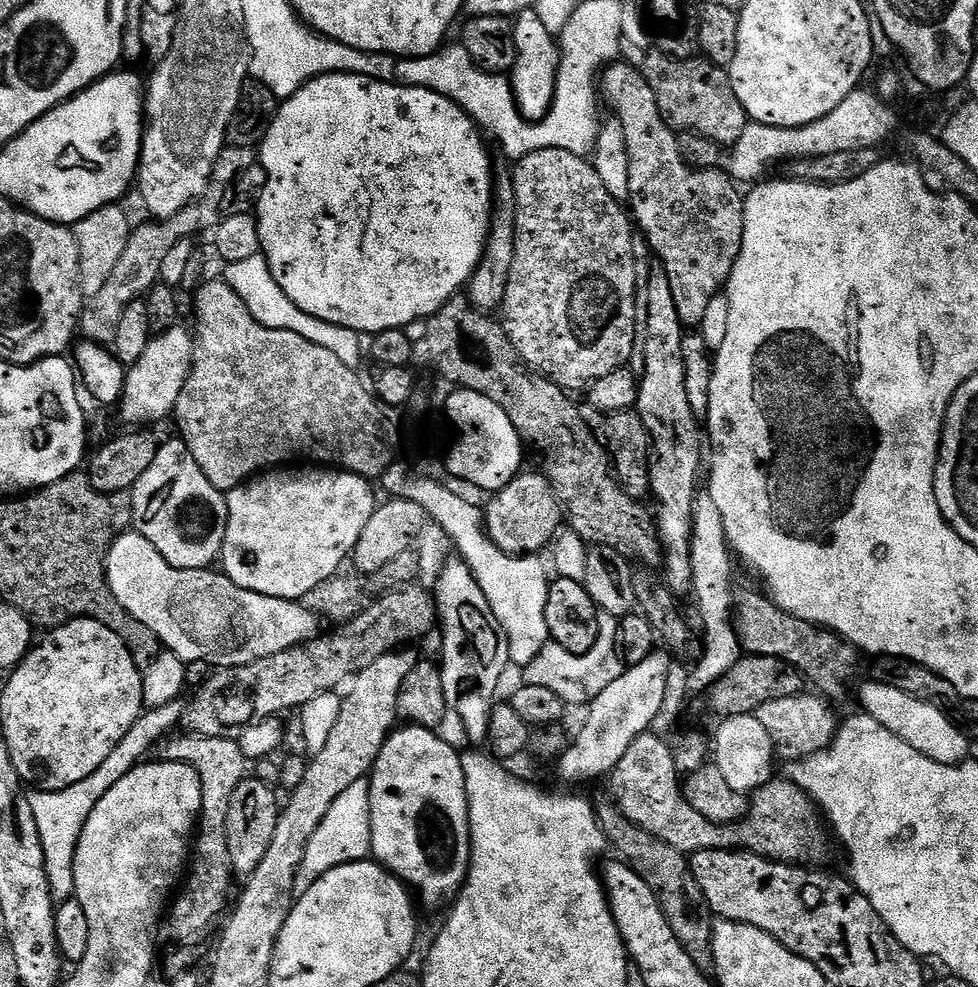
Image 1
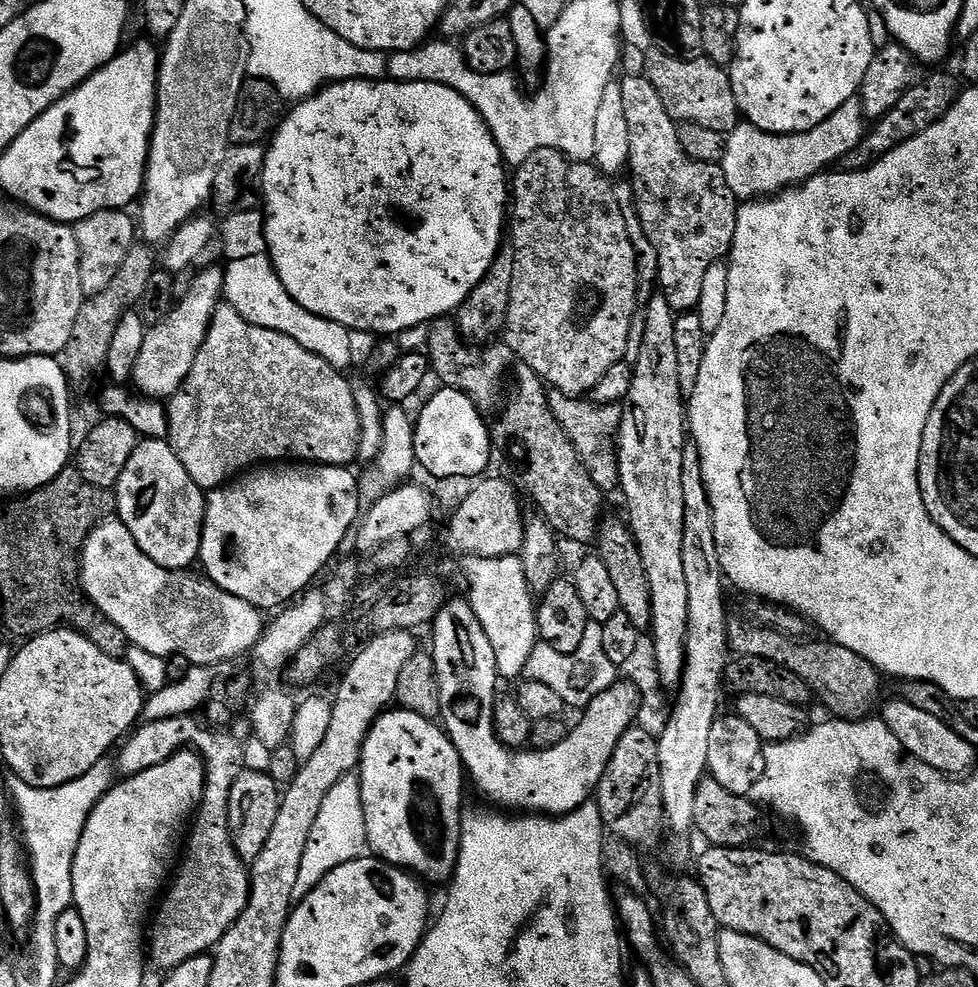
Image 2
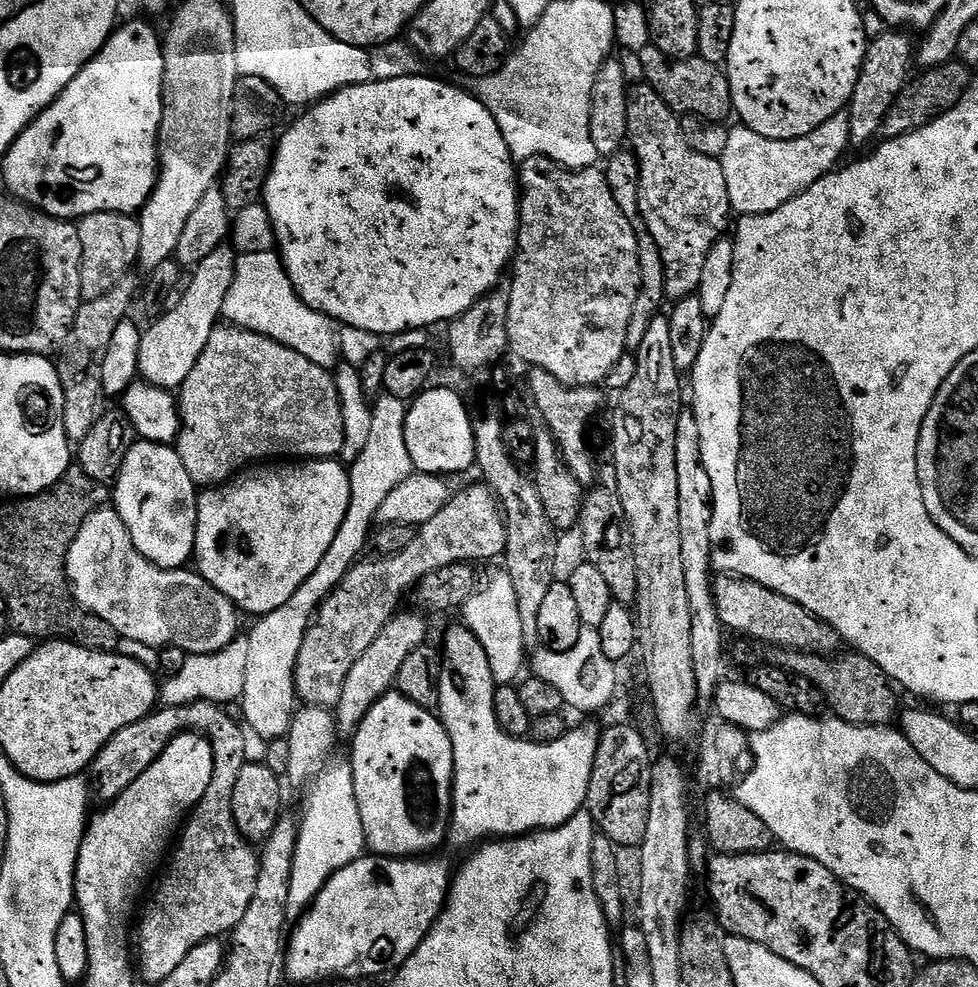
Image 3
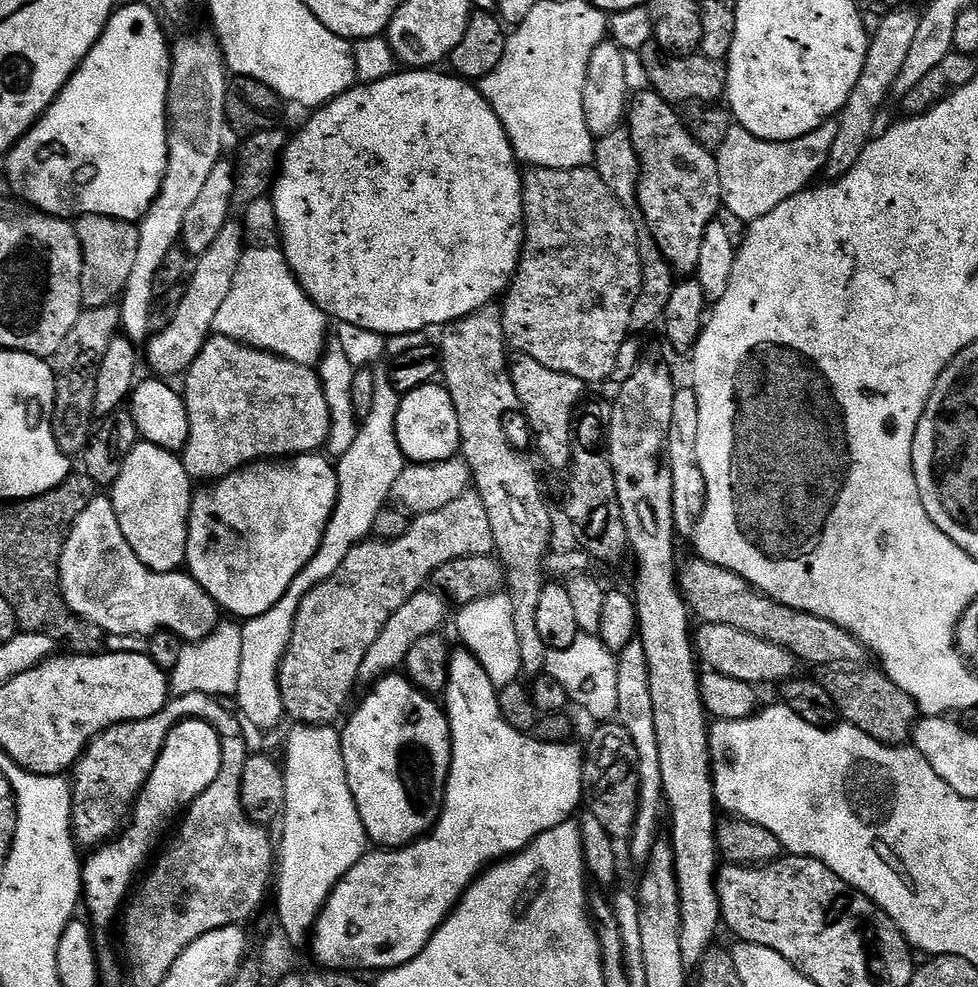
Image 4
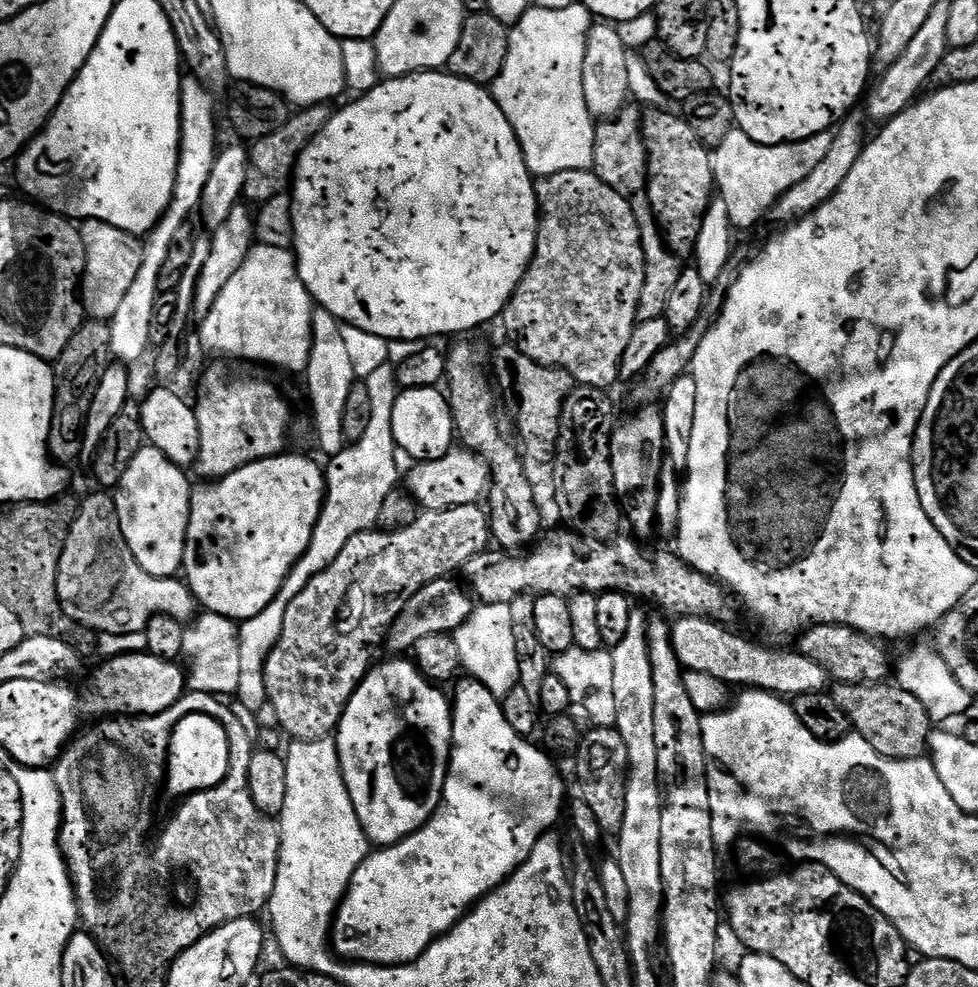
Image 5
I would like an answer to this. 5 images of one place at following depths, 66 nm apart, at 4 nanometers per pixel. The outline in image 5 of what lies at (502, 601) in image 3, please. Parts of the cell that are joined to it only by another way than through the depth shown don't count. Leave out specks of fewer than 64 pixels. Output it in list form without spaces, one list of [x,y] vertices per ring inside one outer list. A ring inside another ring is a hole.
[[[480,604],[473,607],[470,618],[454,635],[463,671],[486,686],[490,694],[503,698],[519,685],[518,654],[514,654],[514,626],[510,626],[508,604]]]

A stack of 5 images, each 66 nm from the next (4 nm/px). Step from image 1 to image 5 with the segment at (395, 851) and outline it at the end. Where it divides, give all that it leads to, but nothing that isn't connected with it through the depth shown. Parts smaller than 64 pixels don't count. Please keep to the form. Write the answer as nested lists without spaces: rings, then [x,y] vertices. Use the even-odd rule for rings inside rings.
[[[388,658],[385,664],[377,663],[369,668],[364,680],[354,690],[346,710],[342,714],[339,724],[336,726],[334,739],[338,758],[340,759],[340,769],[342,778],[346,782],[346,790],[350,794],[350,802],[354,802],[354,810],[358,814],[358,822],[362,830],[368,836],[369,845],[391,846],[400,840],[405,840],[410,834],[414,834],[420,827],[428,821],[436,812],[436,807],[444,798],[444,783],[448,777],[448,761],[452,759],[452,706],[449,697],[444,697],[443,687],[437,686],[429,680],[415,663],[408,658]]]

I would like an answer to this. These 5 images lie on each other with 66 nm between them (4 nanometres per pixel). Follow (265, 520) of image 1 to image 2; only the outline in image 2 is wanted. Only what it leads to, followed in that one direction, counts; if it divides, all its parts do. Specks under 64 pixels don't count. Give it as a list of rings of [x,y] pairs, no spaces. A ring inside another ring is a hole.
[[[276,462],[271,466],[256,466],[251,470],[243,473],[239,478],[231,481],[227,486],[221,486],[219,488],[211,489],[207,493],[206,503],[204,505],[204,529],[202,530],[202,542],[200,543],[200,558],[199,563],[201,565],[204,564],[204,569],[202,569],[203,575],[207,577],[207,579],[213,580],[216,585],[218,585],[222,590],[226,590],[230,594],[234,594],[234,598],[242,598],[244,602],[250,602],[254,607],[261,610],[269,610],[268,608],[276,608],[279,609],[281,606],[287,605],[289,602],[295,601],[297,597],[301,595],[311,585],[312,579],[315,578],[316,575],[319,574],[320,571],[323,570],[324,567],[327,566],[328,563],[331,565],[333,561],[337,559],[338,554],[336,551],[339,550],[340,547],[344,544],[344,539],[349,539],[350,533],[357,527],[358,521],[362,516],[362,497],[360,494],[360,482],[357,476],[357,473],[352,473],[353,469],[348,466],[337,466],[334,464],[317,464],[315,462]]]

